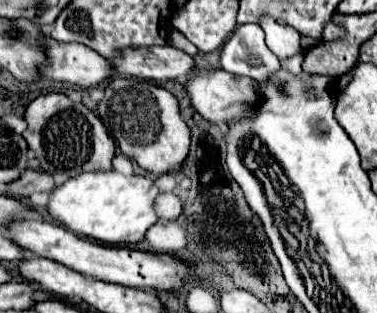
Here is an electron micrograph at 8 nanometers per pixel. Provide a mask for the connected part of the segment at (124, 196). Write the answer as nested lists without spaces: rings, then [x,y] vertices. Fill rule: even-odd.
[[[117,171],[81,173],[57,185],[49,193],[47,211],[79,237],[95,239],[103,245],[135,245],[145,237],[145,231],[157,221],[153,201],[159,189],[149,177],[121,175]]]

